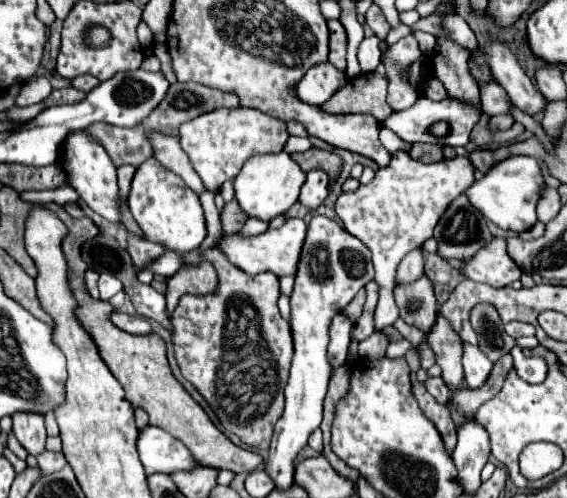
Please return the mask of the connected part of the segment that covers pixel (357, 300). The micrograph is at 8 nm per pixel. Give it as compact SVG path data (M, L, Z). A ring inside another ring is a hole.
M366 289L358 291L358 295L346 305L344 315L348 315L352 321L356 321L356 319L362 315L362 305L364 305L364 301L366 301Z

